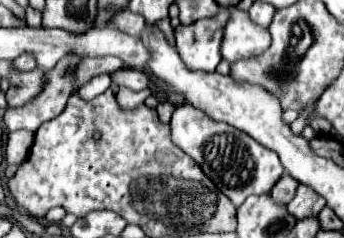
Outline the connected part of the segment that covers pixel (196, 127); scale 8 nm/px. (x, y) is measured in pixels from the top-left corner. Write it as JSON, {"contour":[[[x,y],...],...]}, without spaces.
{"contour":[[[183,104],[175,108],[171,118],[171,138],[201,166],[201,170],[225,196],[229,196],[235,206],[241,206],[251,194],[269,192],[283,174],[283,166],[275,152],[263,148],[245,132],[239,132],[225,122],[215,122],[207,114],[199,112],[195,106]]]}

